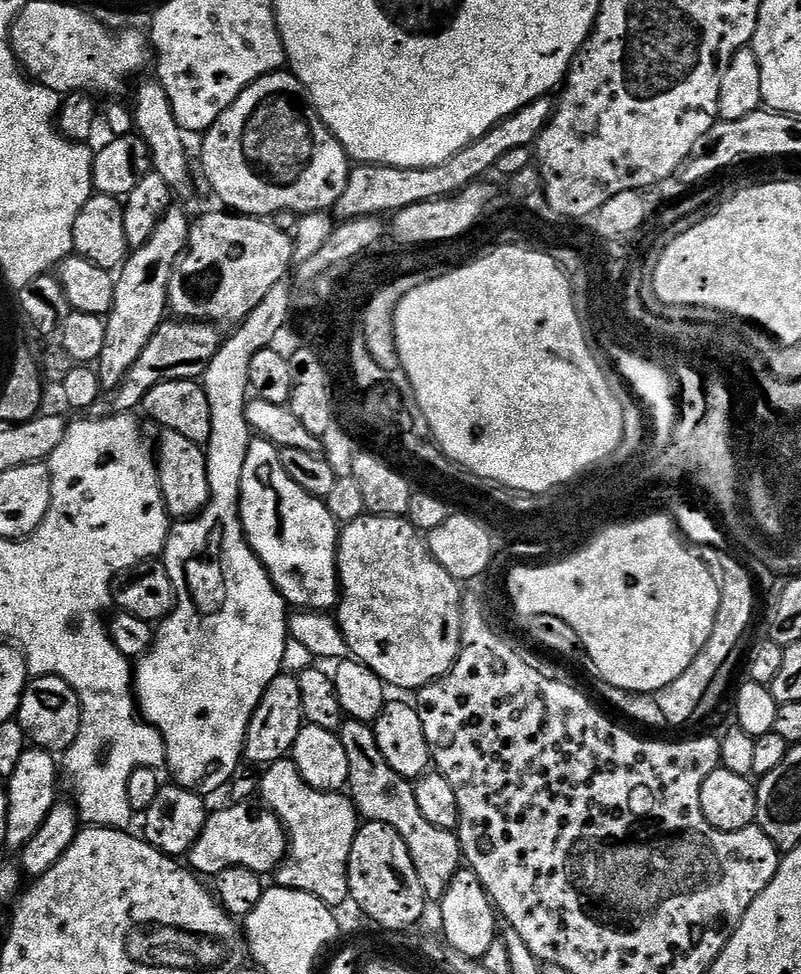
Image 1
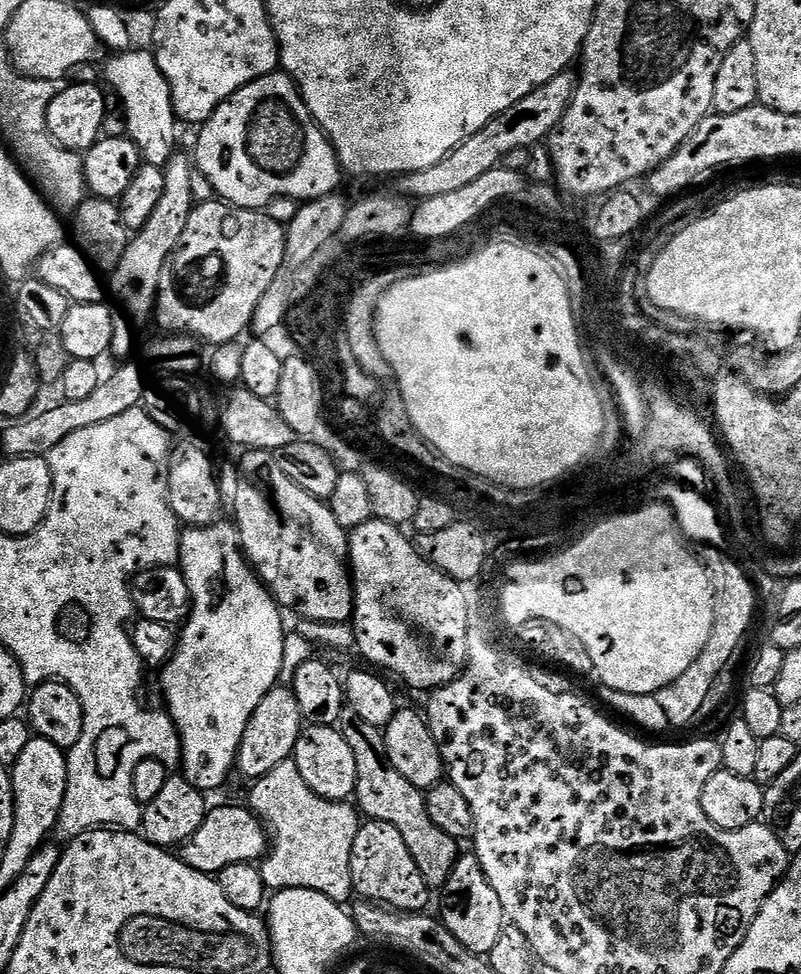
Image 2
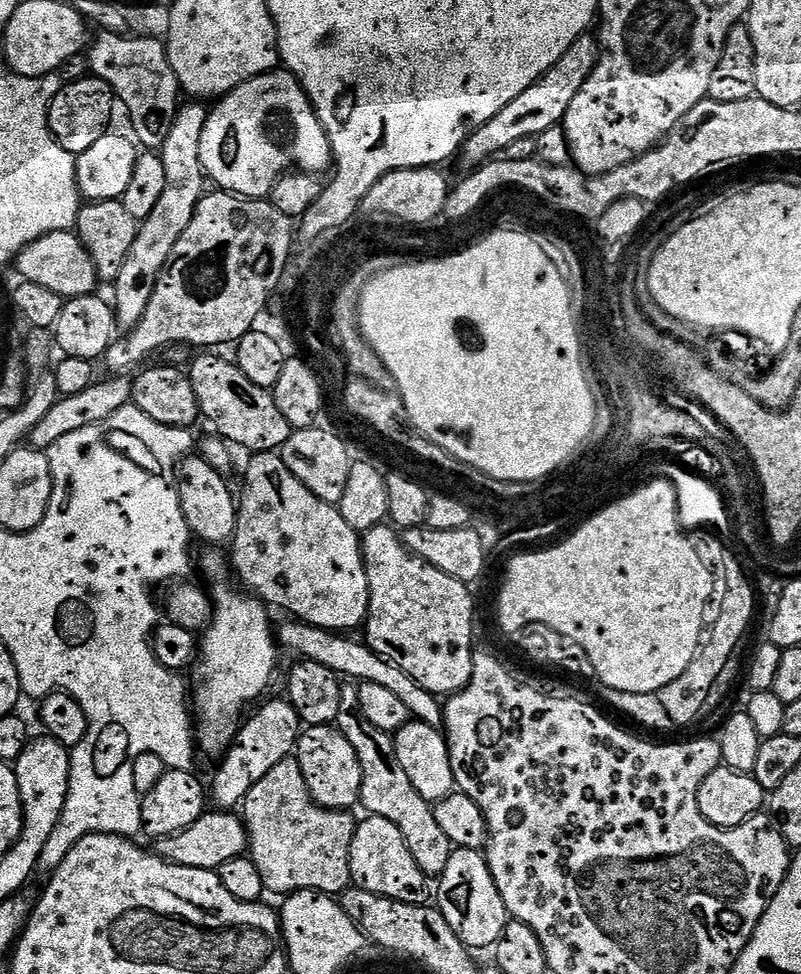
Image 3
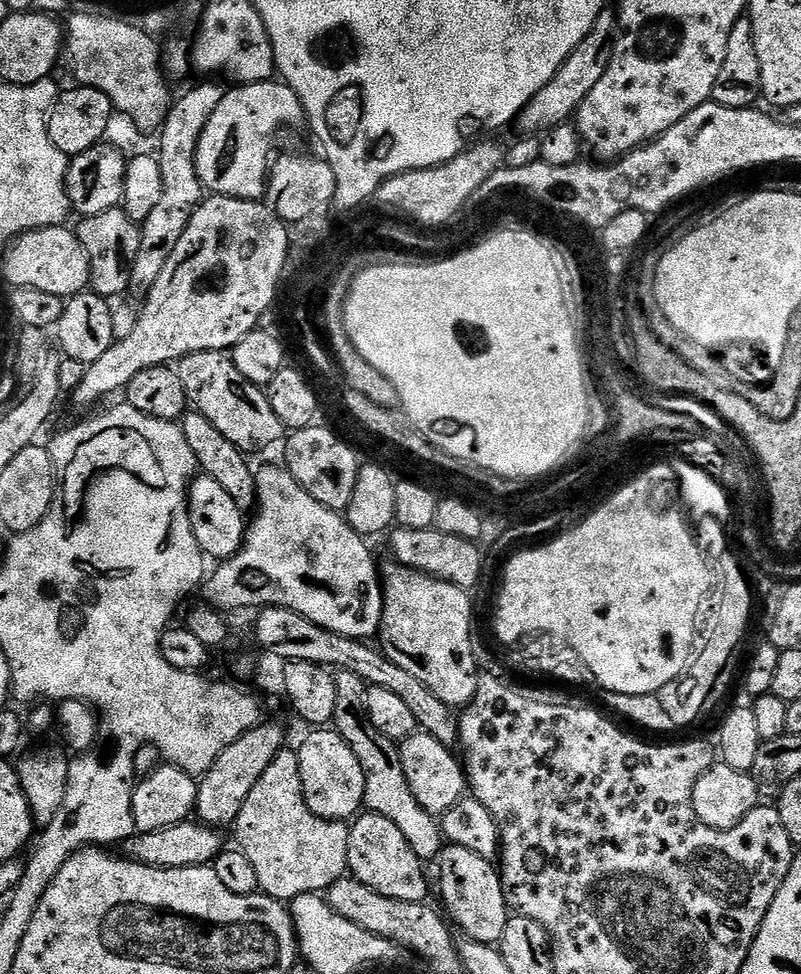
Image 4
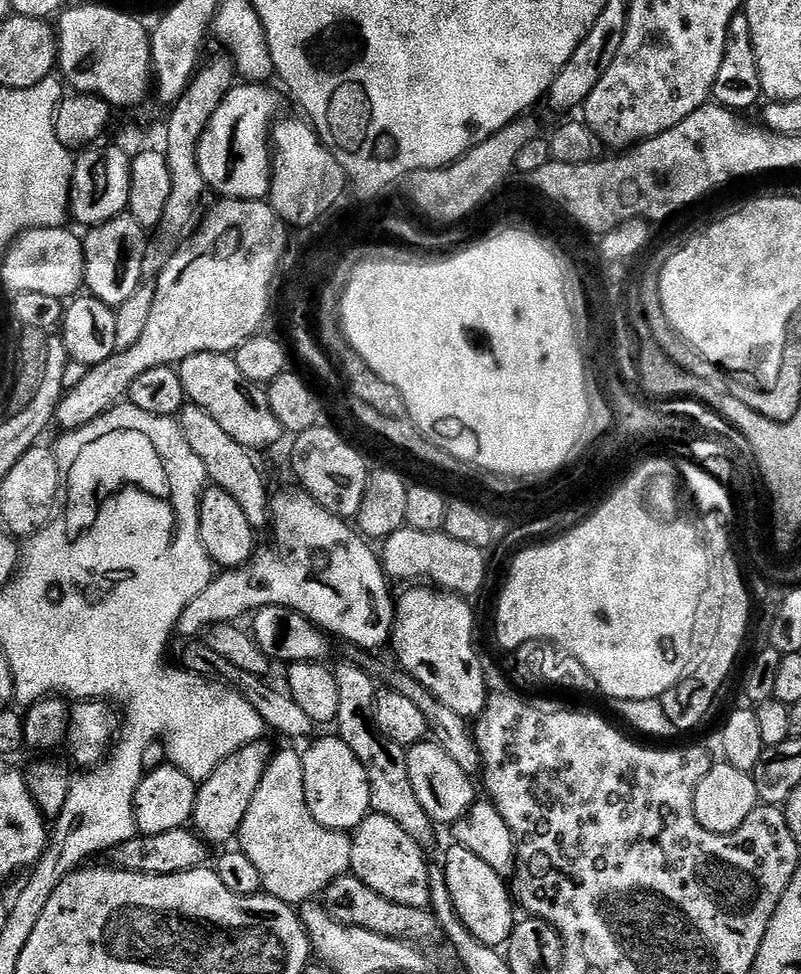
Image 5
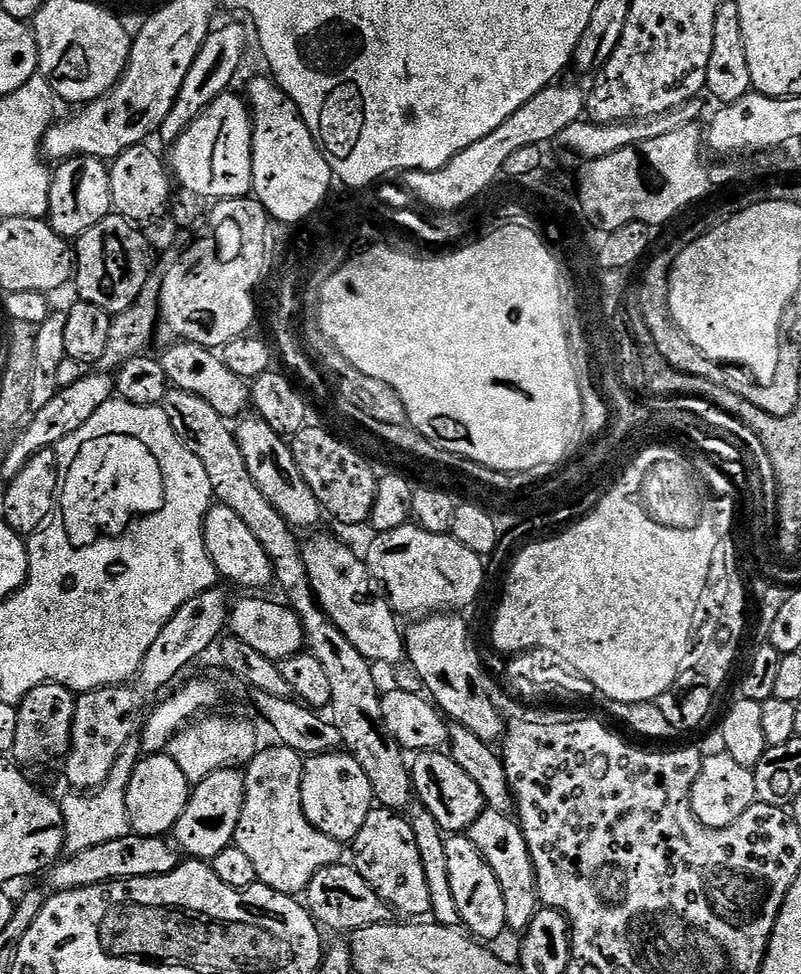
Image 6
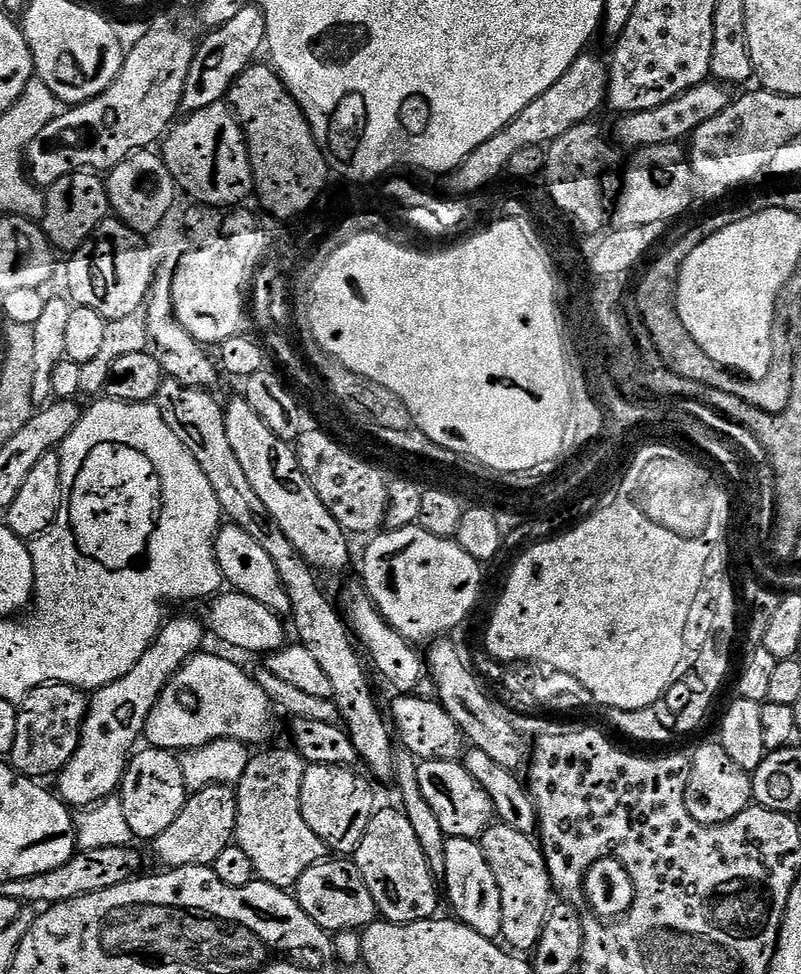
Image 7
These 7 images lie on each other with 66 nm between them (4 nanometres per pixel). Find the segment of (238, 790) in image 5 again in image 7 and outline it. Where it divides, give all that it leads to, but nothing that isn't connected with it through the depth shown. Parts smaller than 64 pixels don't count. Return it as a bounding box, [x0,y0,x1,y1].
[154,784,236,869]

